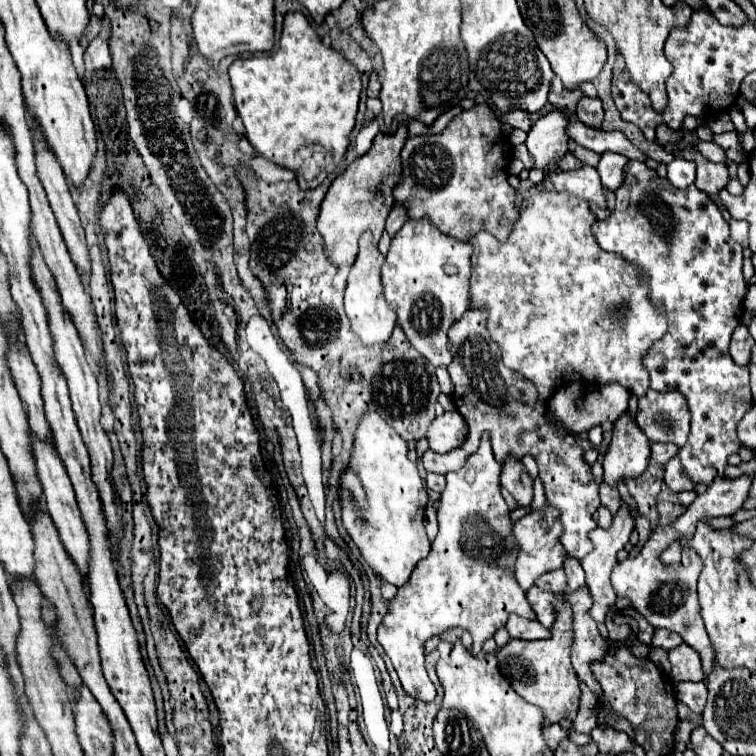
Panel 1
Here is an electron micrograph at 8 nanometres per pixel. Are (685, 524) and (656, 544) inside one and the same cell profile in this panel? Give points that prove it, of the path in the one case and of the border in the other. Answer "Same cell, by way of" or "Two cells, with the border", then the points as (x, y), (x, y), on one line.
Two cells, with the border (670, 525), (670, 527), (674, 528), (674, 531), (678, 532), (679, 537), (678, 540), (672, 541), (668, 548), (660, 555), (660, 561), (663, 563)

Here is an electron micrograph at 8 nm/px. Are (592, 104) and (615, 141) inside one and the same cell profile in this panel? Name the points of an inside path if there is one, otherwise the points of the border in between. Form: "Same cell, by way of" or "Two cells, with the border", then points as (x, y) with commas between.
Two cells, with the border (575, 118), (579, 119), (583, 124), (585, 124), (585, 126), (601, 129)

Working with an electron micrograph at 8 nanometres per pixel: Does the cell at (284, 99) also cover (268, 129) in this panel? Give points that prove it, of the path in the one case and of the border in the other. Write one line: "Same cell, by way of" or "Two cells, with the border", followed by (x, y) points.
Same cell, by way of (272, 111)

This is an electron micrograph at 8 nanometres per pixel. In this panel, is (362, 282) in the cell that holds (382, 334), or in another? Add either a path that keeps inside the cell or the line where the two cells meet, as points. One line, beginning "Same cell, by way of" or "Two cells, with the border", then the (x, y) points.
Same cell, by way of (367, 322)

